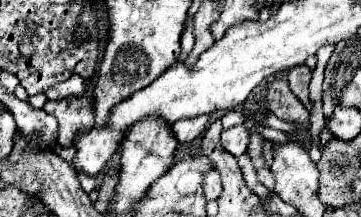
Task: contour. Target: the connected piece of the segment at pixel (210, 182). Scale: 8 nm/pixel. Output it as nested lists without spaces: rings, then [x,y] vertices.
[[[216,169],[208,171],[202,187],[204,187],[204,195],[206,195],[208,201],[218,199],[218,195],[220,195],[220,191],[222,191],[222,185],[220,185],[220,173],[218,173]]]

